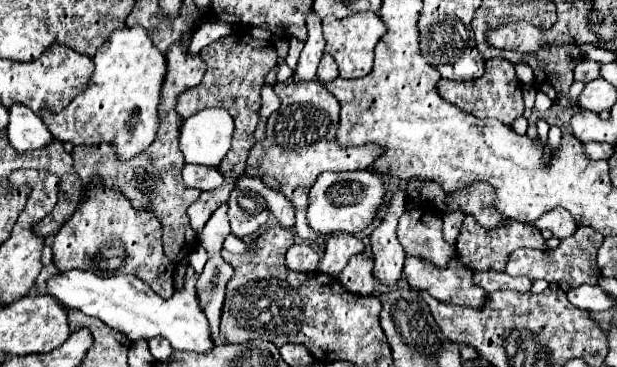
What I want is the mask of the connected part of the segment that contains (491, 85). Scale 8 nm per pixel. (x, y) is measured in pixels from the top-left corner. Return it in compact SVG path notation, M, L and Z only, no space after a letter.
M487 59L485 61L485 75L473 81L451 81L451 79L441 79L437 83L437 93L449 103L453 103L459 109L469 111L471 115L485 119L499 119L505 125L511 125L515 117L523 115L523 89L521 81L515 75L515 65L507 59Z

